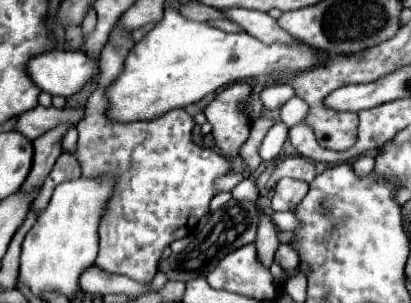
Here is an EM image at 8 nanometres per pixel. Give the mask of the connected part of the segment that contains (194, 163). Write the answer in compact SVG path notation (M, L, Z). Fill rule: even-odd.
M113 26L109 42L105 44L101 52L101 72L103 78L99 78L99 86L91 94L91 98L86 103L86 115L77 124L78 140L77 148L73 156L81 164L81 172L87 178L115 172L117 184L113 198L107 206L107 214L101 220L99 226L99 256L95 264L101 270L113 272L113 274L123 274L129 276L137 282L151 282L153 276L157 274L157 264L161 260L161 252L165 246L169 246L177 238L185 238L191 234L197 226L197 222L209 212L209 202L217 194L215 190L215 180L221 176L227 176L233 168L231 158L223 156L217 150L205 150L199 148L191 140L191 122L193 118L183 110L175 108L163 114L163 118L155 118L155 122L131 122L131 126L119 126L117 122L107 122L107 116L101 110L101 96L105 96L107 88L117 80L117 76L123 72L123 64L127 54L133 48L133 38L123 32L121 26Z

